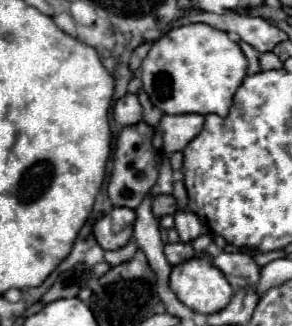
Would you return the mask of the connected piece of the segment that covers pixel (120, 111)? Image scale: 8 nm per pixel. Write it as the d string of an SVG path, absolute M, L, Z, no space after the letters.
M126 94L120 100L116 100L112 114L114 114L114 120L122 126L138 124L142 120L142 106L138 102L138 96L136 94Z

